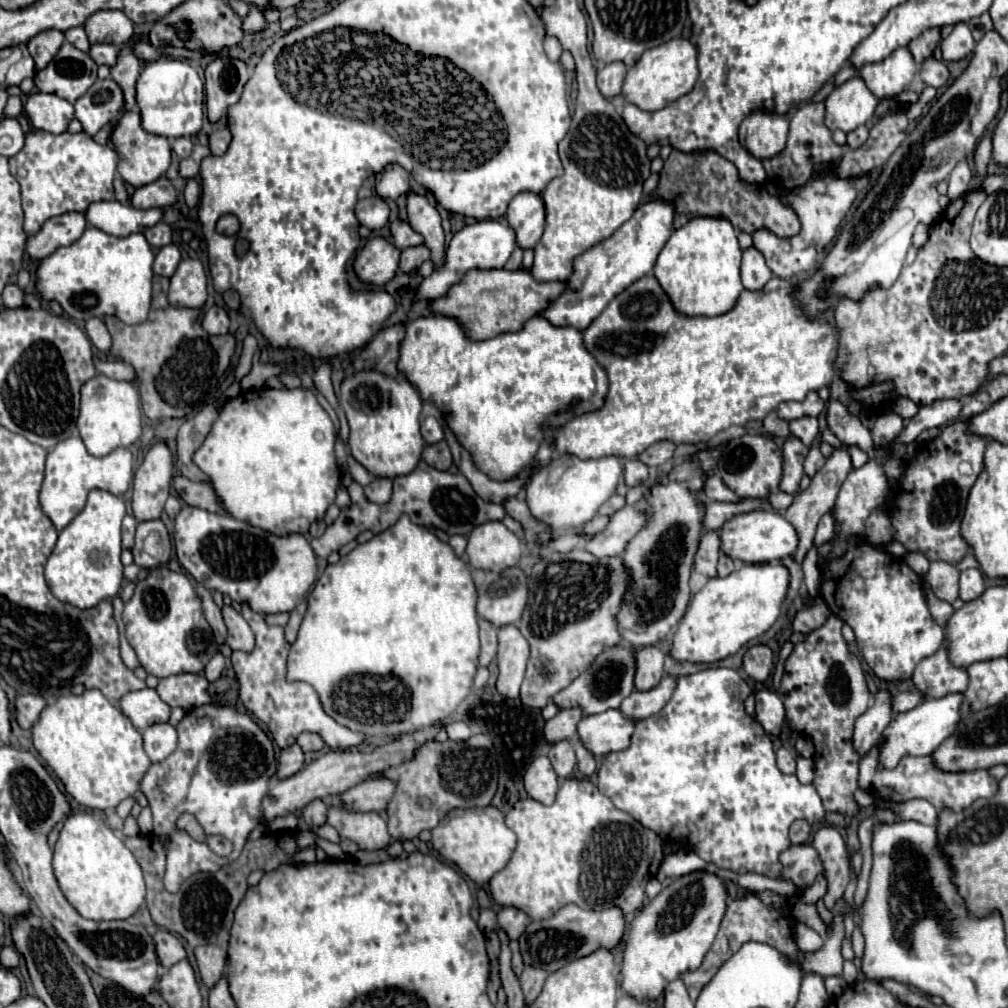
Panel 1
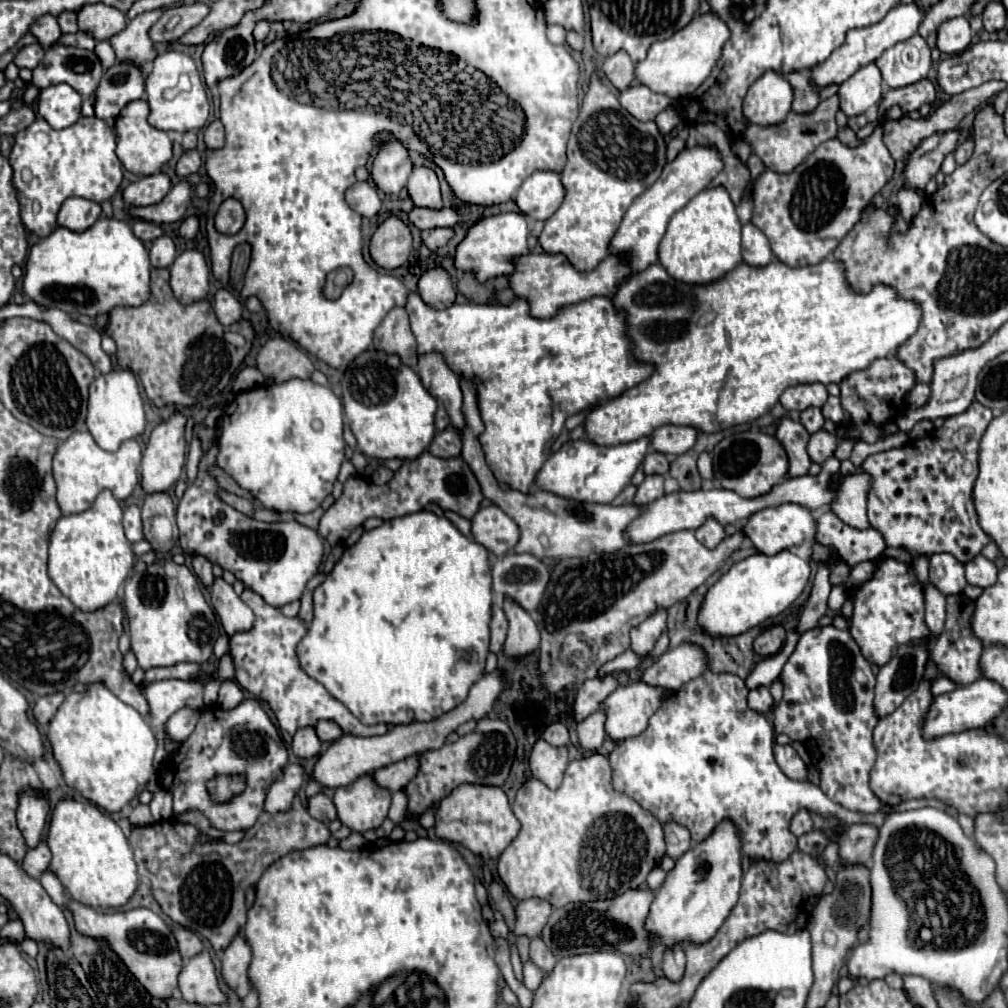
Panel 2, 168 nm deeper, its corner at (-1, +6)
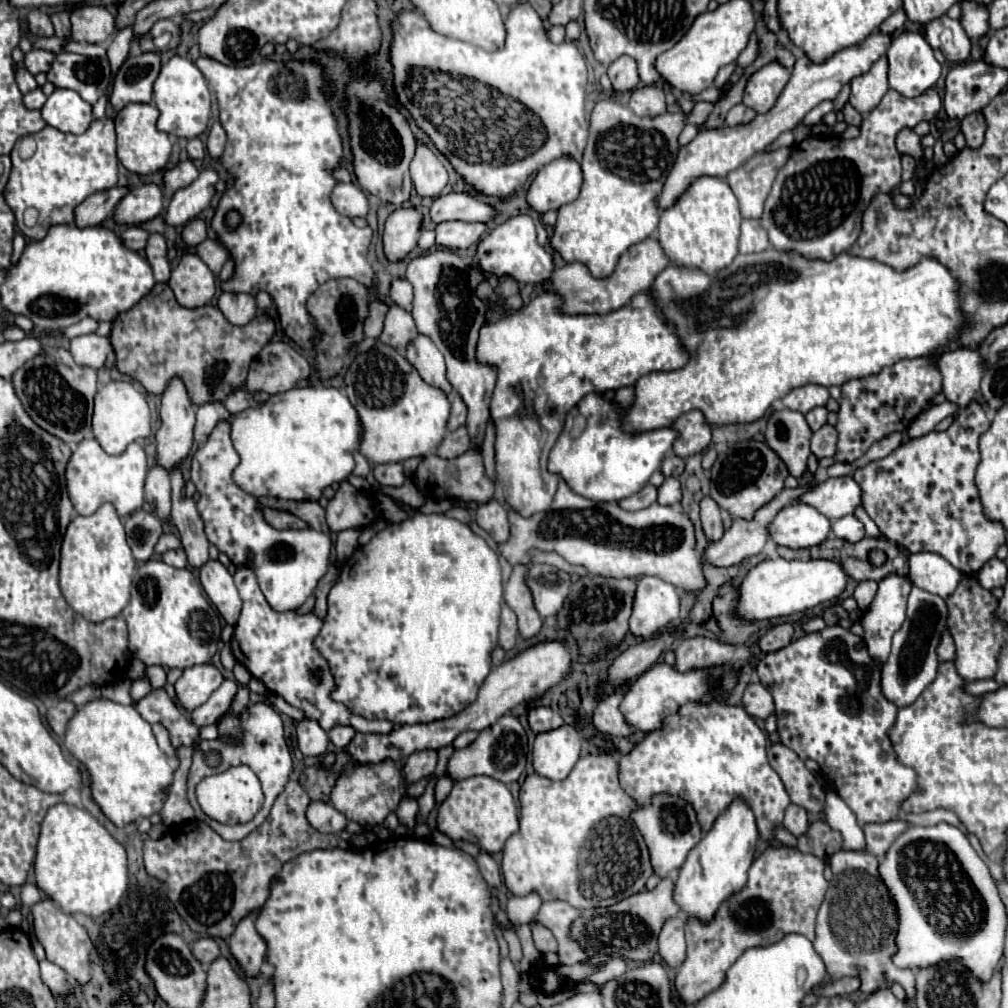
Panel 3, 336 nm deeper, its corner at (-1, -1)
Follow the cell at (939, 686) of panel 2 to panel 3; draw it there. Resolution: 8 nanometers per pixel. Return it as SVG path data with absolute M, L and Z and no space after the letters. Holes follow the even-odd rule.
M989 679L989 681L973 681L973 683L965 683L963 689L969 693L969 695L983 695L983 693L989 693L989 691L995 691L999 685Z

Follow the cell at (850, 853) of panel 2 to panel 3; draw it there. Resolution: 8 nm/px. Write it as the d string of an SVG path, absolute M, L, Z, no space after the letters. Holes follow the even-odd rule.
M887 821L887 823L873 823L873 825L865 825L865 853L881 857L885 853L885 849L889 849L889 845L907 829L909 825L905 821Z

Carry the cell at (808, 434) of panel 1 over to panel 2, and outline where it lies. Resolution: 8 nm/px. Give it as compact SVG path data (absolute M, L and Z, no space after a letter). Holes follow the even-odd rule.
M807 408L807 410L803 410L801 414L799 414L799 420L801 420L801 424L807 428L807 432L817 432L817 430L821 430L823 428L823 422L825 422L825 418L823 418L823 414L821 414L821 408Z

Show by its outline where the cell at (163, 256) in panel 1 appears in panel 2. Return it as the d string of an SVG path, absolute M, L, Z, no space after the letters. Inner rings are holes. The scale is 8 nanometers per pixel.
M161 236L157 240L153 240L153 246L149 250L149 258L151 258L151 266L155 268L169 268L171 262L175 260L175 244L169 236Z

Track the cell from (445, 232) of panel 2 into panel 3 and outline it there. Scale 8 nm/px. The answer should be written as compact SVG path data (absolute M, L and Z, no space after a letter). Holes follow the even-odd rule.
M447 221L435 227L435 245L441 249L467 249L481 239L485 229L485 223Z

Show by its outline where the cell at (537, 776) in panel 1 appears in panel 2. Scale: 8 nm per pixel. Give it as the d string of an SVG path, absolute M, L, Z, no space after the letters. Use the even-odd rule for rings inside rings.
M541 738L537 746L533 746L529 756L529 768L533 772L533 778L541 780L549 788L559 788L565 768L569 764L569 748L567 746L549 746Z

